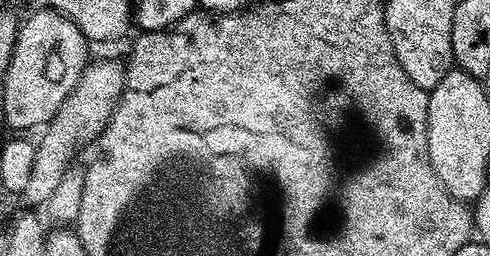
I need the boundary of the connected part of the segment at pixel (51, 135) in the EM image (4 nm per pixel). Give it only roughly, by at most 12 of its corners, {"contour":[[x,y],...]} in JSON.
{"contour":[[90,62],[37,143],[23,193],[44,206],[75,153],[98,140],[125,87]]}

